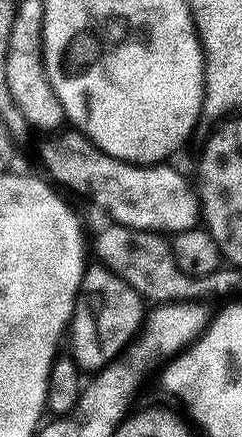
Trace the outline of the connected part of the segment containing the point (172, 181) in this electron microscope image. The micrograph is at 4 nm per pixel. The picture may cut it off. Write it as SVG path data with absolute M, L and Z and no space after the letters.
M79 131L68 132L49 136L45 140L48 142L40 149L40 157L48 168L47 176L57 186L69 185L77 189L98 208L105 209L112 216L109 218L118 225L146 229L161 235L175 235L197 228L202 217L197 190L193 182L191 185L178 170L171 169L171 164L134 165L113 154L103 153Z

